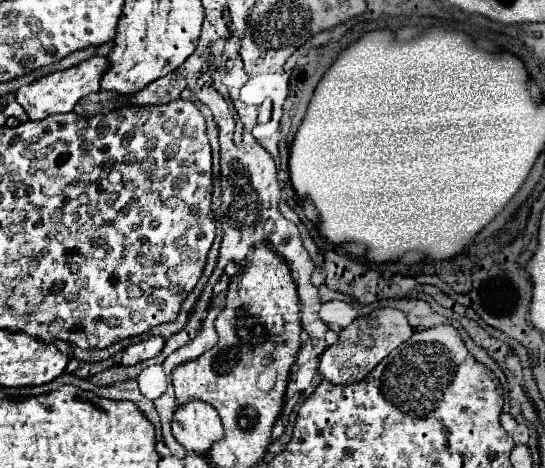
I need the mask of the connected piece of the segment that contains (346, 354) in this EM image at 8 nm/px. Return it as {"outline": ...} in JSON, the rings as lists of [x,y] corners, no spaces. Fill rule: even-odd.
{"outline":[[[382,307],[382,309],[372,311],[368,317],[354,319],[348,327],[344,327],[338,333],[338,341],[326,347],[324,353],[320,355],[320,361],[318,361],[320,379],[326,379],[336,385],[356,383],[364,379],[364,375],[368,375],[372,367],[376,367],[376,363],[380,363],[390,351],[394,351],[398,345],[408,341],[410,335],[412,335],[412,327],[408,327],[406,315],[390,307]]]}

